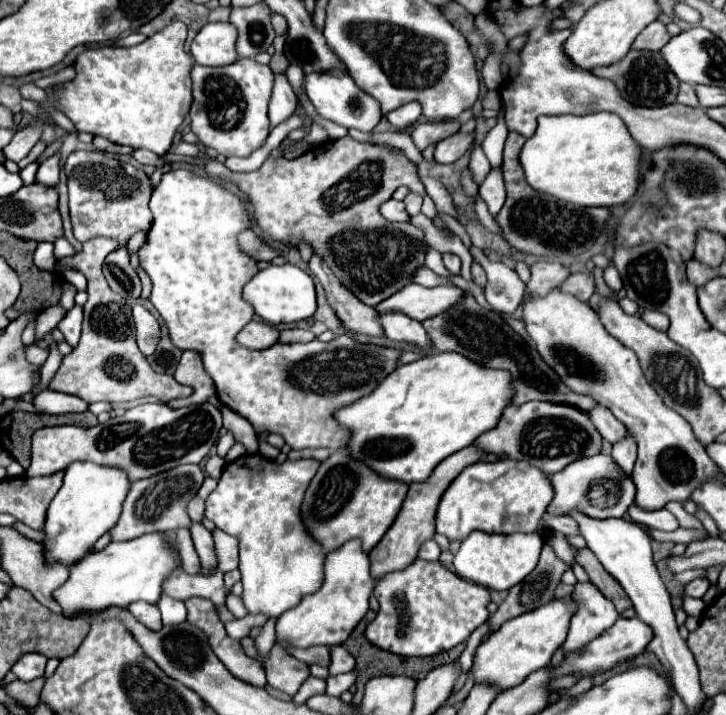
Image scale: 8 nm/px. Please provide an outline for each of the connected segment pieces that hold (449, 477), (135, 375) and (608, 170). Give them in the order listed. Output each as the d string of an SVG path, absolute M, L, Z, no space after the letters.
M469 445L467 449L461 449L453 455L449 455L447 459L443 459L433 473L429 475L429 479L421 481L421 483L411 483L409 485L409 493L403 501L403 507L397 515L397 519L393 521L393 525L389 527L389 531L383 535L383 539L379 541L379 545L375 545L369 551L369 561L371 561L371 577L377 581L379 577L393 573L393 571L403 571L403 567L411 565L417 559L419 547L421 543L433 539L435 535L435 511L439 505L439 499L443 495L443 491L449 487L449 483L471 463L483 459L485 453L481 453L475 445Z
M103 237L89 239L87 243L83 243L83 249L77 255L61 259L61 263L77 267L87 277L89 299L83 307L85 319L83 319L81 339L77 347L67 357L63 357L61 367L49 381L49 389L77 395L87 403L95 403L95 401L125 403L141 397L157 397L161 403L167 403L171 399L189 397L193 393L191 387L177 383L171 375L159 375L151 369L147 357L139 351L135 341L131 307L125 303L125 299L119 293L111 291L111 287L103 277L101 265L105 257L117 247L119 243L115 243L115 239L103 239Z
M591 113L583 117L559 115L559 117L539 117L537 131L531 139L525 141L519 161L525 169L527 183L579 207L615 207L625 205L639 187L639 165L641 165L641 147L631 139L623 121L613 113Z

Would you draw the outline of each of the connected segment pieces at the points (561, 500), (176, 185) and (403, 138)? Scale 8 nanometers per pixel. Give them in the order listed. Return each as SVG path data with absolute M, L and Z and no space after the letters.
M603 453L569 463L563 471L551 477L551 483L555 489L555 497L549 503L547 511L553 515L565 515L571 509L579 509L581 513L597 519L623 517L635 499L635 485L631 477L625 475L625 471L609 455Z
M177 169L163 175L161 183L151 195L149 207L153 211L153 225L147 233L147 241L139 249L139 259L153 281L151 303L163 317L173 343L181 351L193 349L203 355L203 365L215 381L219 401L235 413L243 415L253 425L257 435L277 433L291 449L345 447L349 433L335 423L333 411L363 395L369 395L383 379L383 375L389 375L397 367L401 351L361 345L349 335L335 337L329 343L321 343L319 339L293 345L277 343L263 351L251 351L237 345L235 335L255 315L251 305L243 301L241 289L259 271L257 261L245 255L237 245L237 233L249 229L251 225L245 213L245 205L237 195L225 191L211 179L193 175L187 169Z
M349 129L348 135L360 142L386 144L403 151L409 160L419 163L422 159L421 152L415 147L412 138L405 131L388 131L384 133L365 133L357 129Z

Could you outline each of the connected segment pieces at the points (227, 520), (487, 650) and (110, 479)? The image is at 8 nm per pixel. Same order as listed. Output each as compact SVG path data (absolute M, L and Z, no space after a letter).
M243 455L225 467L221 481L205 501L205 517L209 517L217 529L239 539L241 599L249 615L261 613L267 619L275 619L323 583L325 553L311 535L307 535L299 519L303 493L317 469L317 459L277 465L261 455Z
M571 597L563 599L553 599L551 603L531 611L523 613L507 623L503 623L497 631L493 631L475 651L473 657L473 667L471 675L475 683L485 683L493 685L499 691L511 689L519 685L529 673L543 669L549 665L553 651L565 641L567 629L569 629L569 619L575 611L575 605Z
M75 461L65 469L63 487L53 497L47 507L47 517L43 525L43 555L47 563L63 563L69 567L77 563L91 551L95 541L109 531L121 513L121 503L129 491L129 481L125 471L113 467L99 467L95 463Z

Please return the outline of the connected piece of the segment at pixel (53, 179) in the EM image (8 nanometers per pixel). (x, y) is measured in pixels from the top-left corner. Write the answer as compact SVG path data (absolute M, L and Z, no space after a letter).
M53 155L47 161L43 161L39 165L37 171L37 179L39 185L47 185L47 187L57 187L59 185L59 157Z

